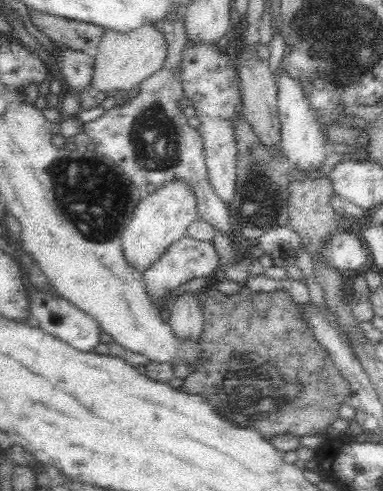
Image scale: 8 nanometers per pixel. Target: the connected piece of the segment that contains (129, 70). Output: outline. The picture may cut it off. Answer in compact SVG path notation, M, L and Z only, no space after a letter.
M143 23L127 32L105 29L97 53L94 56L94 75L90 81L91 93L108 91L129 91L140 85L147 77L162 69L168 54L168 43L155 24Z

